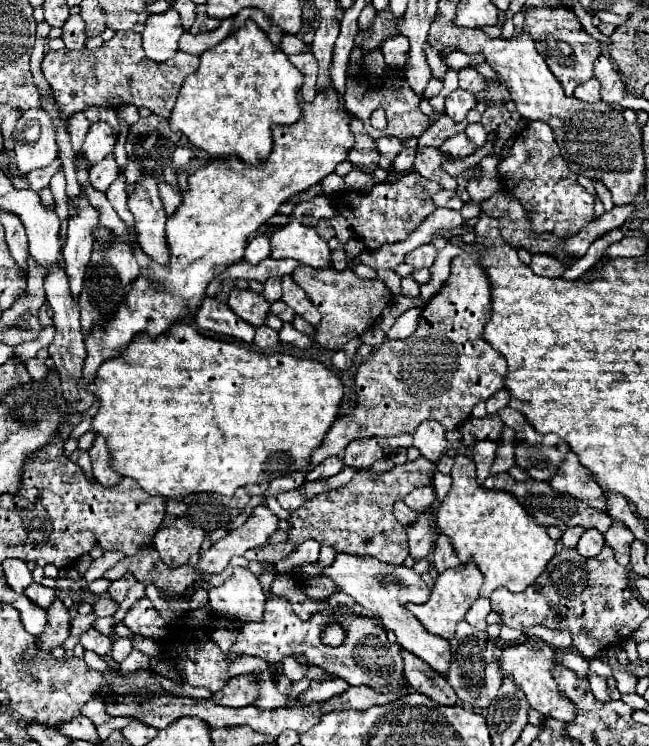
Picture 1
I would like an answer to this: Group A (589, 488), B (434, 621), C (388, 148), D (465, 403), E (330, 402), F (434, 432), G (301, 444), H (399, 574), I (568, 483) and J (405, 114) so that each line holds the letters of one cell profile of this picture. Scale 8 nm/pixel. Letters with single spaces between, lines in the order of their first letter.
A I
B
C
D
E G
F
H
J

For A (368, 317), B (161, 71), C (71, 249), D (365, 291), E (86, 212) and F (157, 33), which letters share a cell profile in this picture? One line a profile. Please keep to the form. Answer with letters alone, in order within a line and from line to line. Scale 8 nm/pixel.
A D
B
C E
F

